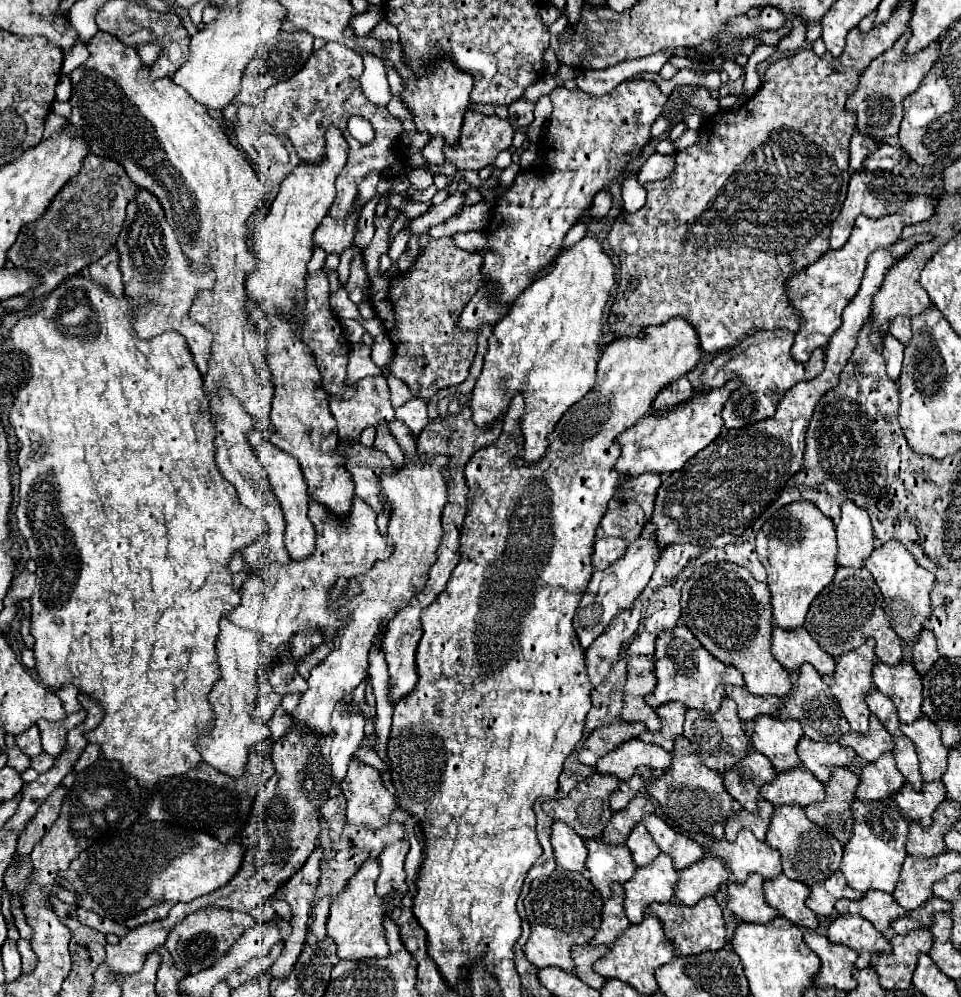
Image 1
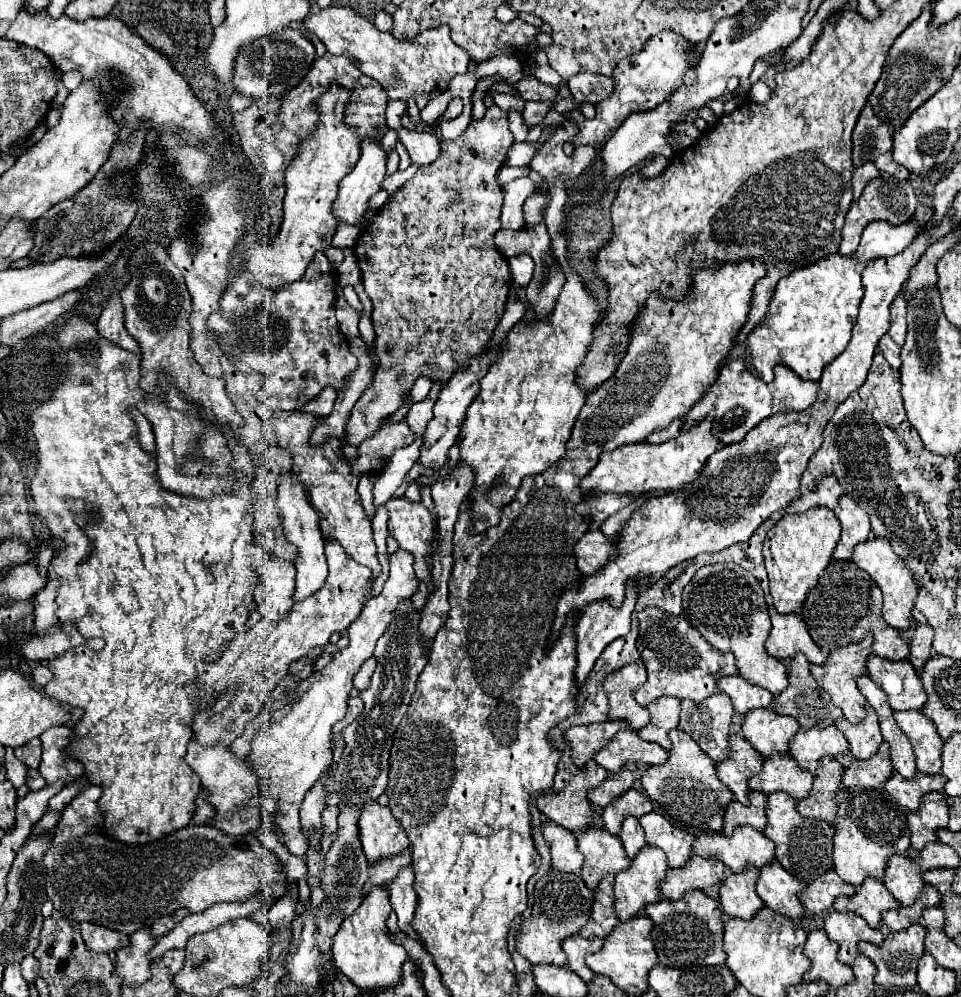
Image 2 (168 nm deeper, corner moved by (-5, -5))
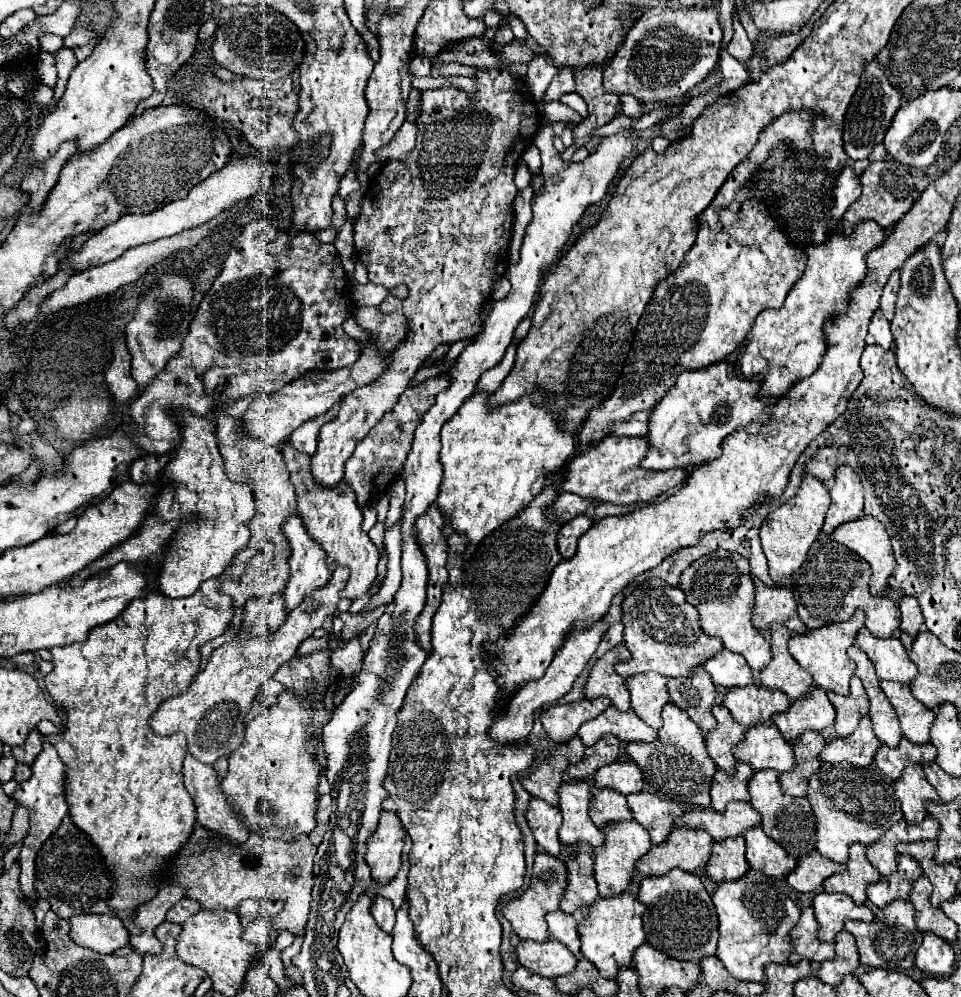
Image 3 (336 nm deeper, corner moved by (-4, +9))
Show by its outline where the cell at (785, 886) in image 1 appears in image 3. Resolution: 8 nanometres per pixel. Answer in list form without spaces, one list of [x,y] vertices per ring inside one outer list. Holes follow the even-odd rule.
[[[760,826],[746,832],[744,840],[746,840],[746,860],[750,868],[766,872],[766,876],[772,880],[786,878],[788,872],[794,870],[794,866],[798,864],[792,856],[786,854],[786,850],[780,844],[770,840]]]

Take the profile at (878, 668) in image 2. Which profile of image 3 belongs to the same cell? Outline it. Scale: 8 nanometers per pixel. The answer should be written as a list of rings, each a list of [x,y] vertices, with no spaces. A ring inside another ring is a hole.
[[[866,628],[858,632],[856,644],[868,654],[868,658],[876,666],[876,674],[880,680],[892,680],[910,686],[910,682],[916,678],[918,668],[910,660],[906,648],[898,638],[874,638]]]

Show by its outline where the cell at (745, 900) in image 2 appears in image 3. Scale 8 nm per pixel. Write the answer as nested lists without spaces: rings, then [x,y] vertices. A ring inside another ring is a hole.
[[[726,838],[722,842],[714,842],[714,854],[710,858],[710,864],[706,866],[708,876],[716,884],[742,878],[750,870],[744,854],[746,844],[742,838]]]

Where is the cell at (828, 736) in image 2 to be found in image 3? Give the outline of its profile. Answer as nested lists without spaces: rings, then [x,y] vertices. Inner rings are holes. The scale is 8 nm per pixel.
[[[820,688],[814,690],[814,694],[808,698],[796,700],[788,712],[774,716],[774,724],[790,744],[796,744],[806,730],[822,732],[828,726],[834,726],[834,722],[836,710],[826,698],[826,692]]]

